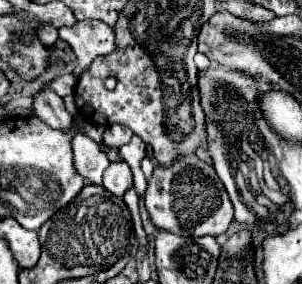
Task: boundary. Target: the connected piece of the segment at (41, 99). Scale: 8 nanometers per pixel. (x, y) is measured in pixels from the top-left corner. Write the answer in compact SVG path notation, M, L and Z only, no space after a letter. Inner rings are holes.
M42 89L34 93L32 101L32 111L38 119L42 119L46 125L54 129L70 129L72 125L72 115L64 109L62 97L58 97L54 91Z

